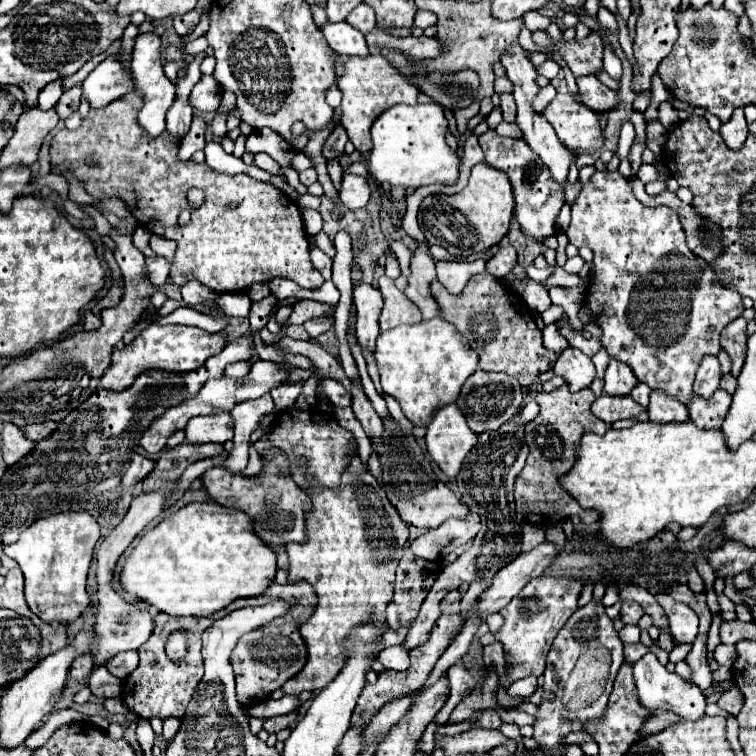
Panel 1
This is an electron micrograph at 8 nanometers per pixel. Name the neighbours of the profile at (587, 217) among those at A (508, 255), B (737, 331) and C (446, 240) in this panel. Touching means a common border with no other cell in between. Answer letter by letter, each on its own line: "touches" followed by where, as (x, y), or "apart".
A: apart
B: touches (723, 327)
C: apart

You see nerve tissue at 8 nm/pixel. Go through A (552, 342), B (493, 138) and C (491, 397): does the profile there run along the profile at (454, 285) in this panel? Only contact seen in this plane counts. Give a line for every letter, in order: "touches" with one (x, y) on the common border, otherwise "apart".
A: apart
B: apart
C: apart

